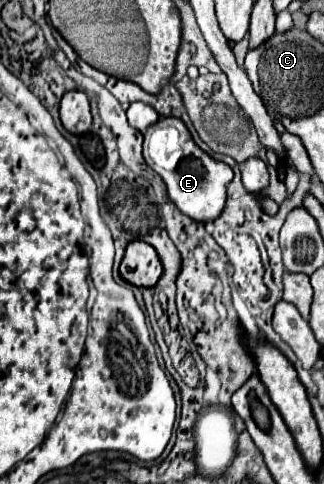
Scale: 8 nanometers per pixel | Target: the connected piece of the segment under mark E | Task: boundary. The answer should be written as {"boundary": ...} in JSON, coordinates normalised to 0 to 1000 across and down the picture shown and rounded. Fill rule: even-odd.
{"boundary":[[[494,242],[444,275],[444,329],[463,349],[475,349],[512,378],[525,415],[593,457],[642,461],[667,457],[698,424],[698,386],[716,374],[722,357],[710,341],[654,329],[623,312],[562,246]]]}

